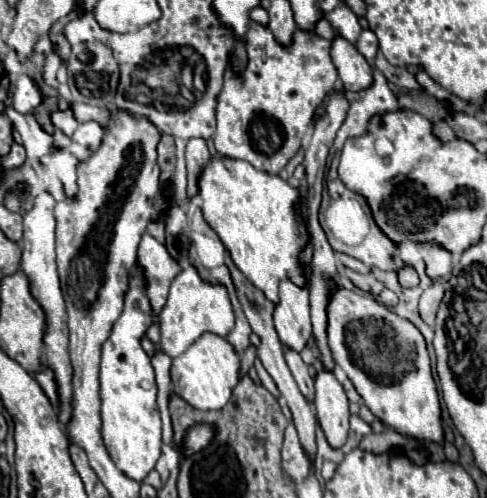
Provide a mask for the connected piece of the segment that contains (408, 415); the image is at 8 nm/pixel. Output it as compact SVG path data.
M336 286L328 300L328 344L334 364L346 372L358 396L382 424L404 436L442 442L444 432L440 426L440 398L432 380L426 342L414 324L396 316L392 310L388 310L380 300L372 296L360 296L350 288Z

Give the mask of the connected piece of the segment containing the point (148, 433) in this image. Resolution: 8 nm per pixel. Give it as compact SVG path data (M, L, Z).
M134 268L132 280L130 280L130 290L128 290L126 300L124 300L124 310L122 310L120 318L116 320L108 340L102 346L102 364L100 364L104 446L106 446L108 456L116 464L116 468L124 476L128 476L136 482L142 482L146 478L146 474L154 468L156 460L160 458L160 446L162 446L162 424L160 424L160 414L158 414L158 406L156 406L156 392L158 390L156 390L156 382L154 382L154 370L150 364L150 356L140 346L140 338L144 336L146 328L152 324L152 312L148 308L146 308L146 312L140 308L140 300L146 300L142 286L144 286L144 278L142 278L140 270Z

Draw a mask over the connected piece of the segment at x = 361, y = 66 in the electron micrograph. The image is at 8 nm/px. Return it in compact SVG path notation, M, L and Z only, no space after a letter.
M338 34L334 36L330 56L338 70L338 78L344 86L344 90L360 92L372 84L372 68L370 68L368 60L346 38L342 38Z

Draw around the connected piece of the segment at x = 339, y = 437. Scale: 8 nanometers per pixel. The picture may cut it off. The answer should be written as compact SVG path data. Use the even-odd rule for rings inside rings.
M322 368L314 380L314 408L318 424L330 442L330 446L338 448L348 438L348 398L342 384L336 380L332 370Z

